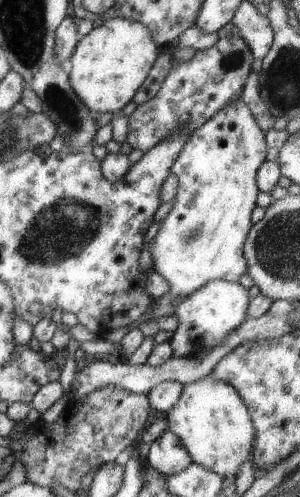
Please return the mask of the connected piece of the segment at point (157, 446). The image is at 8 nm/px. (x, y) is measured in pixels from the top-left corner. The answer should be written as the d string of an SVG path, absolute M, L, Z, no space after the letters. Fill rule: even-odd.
M170 429L150 444L147 466L170 476L186 470L193 463L186 447Z

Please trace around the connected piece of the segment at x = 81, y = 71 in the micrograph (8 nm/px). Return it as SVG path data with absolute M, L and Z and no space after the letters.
M126 18L105 20L100 27L93 28L86 36L79 39L73 55L70 57L70 62L72 62L72 71L69 74L71 86L81 98L81 102L84 102L96 114L101 112L119 114L124 106L134 98L134 94L138 92L138 88L146 80L148 72L160 52L161 48L152 40L150 30L144 24L140 24L138 20Z

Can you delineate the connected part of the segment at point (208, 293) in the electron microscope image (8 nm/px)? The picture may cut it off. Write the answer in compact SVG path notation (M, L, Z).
M210 280L188 298L182 298L176 304L173 315L178 320L178 326L169 340L174 350L173 356L196 358L196 360L202 360L204 356L208 356L218 344L226 340L226 336L234 328L238 328L247 319L249 301L248 289L238 281L225 280Z

